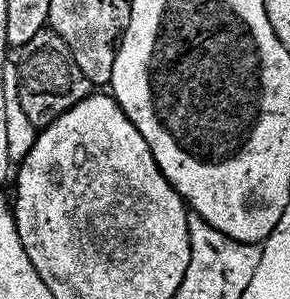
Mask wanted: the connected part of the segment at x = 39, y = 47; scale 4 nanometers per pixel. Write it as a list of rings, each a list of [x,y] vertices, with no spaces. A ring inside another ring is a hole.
[[[50,28],[38,32],[25,46],[19,47],[21,54],[18,61],[18,85],[22,109],[26,116],[30,116],[30,124],[43,128],[56,122],[66,112],[70,112],[82,100],[86,100],[93,93],[94,87],[86,72],[78,68],[78,60],[74,60],[74,52]]]

